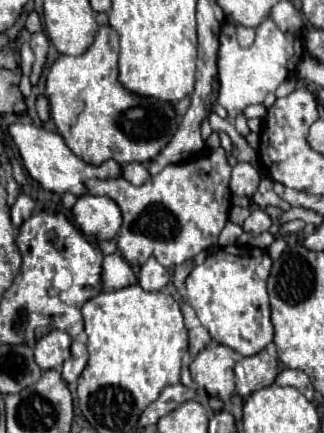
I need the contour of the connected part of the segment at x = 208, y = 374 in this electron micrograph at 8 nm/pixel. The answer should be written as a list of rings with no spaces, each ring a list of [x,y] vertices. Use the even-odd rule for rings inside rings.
[[[210,345],[202,349],[190,363],[192,379],[197,389],[204,389],[210,397],[220,397],[222,401],[228,401],[234,393],[234,355],[236,353],[226,345]]]

